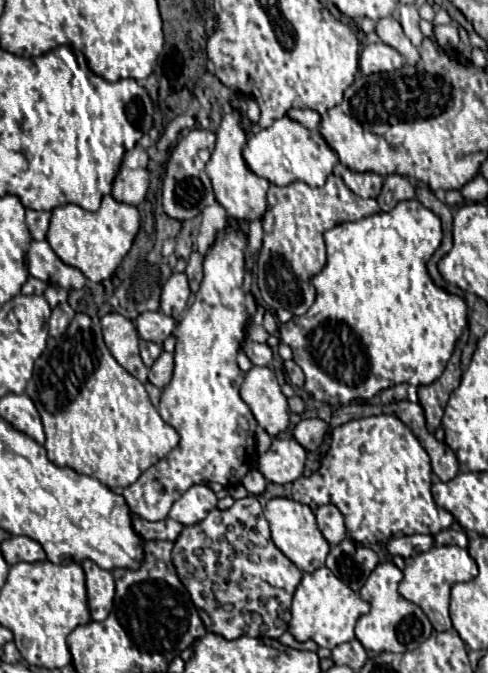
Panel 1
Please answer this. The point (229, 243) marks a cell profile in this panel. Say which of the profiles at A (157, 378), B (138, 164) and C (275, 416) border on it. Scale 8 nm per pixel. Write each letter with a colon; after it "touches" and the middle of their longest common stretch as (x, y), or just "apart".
A: touches (172, 372)
B: apart
C: touches (246, 402)

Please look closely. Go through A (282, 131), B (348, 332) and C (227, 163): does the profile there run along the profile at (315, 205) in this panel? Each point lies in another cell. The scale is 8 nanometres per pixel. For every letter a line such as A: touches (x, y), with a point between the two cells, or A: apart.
A: touches (303, 181)
B: touches (326, 258)
C: touches (266, 200)

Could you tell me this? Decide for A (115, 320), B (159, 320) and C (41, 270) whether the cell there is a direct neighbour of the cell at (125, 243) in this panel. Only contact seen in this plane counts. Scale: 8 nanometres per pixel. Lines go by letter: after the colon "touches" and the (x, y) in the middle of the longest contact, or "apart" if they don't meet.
A: apart
B: apart
C: touches (64, 262)

